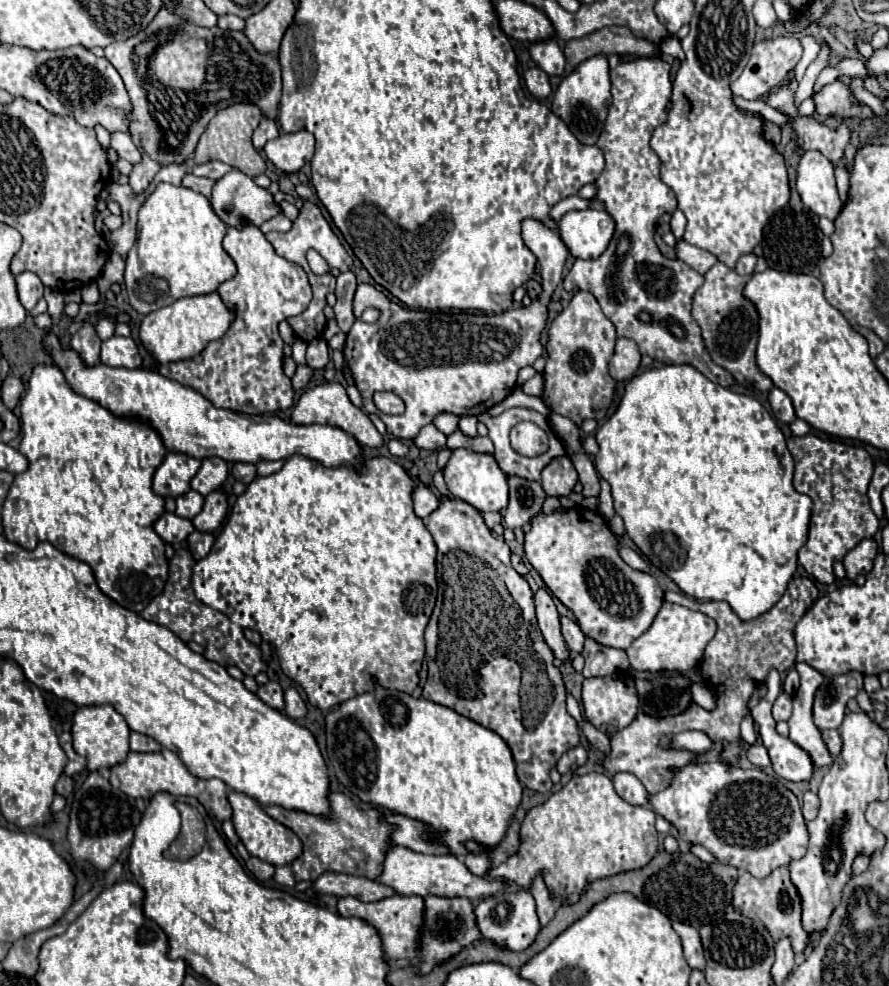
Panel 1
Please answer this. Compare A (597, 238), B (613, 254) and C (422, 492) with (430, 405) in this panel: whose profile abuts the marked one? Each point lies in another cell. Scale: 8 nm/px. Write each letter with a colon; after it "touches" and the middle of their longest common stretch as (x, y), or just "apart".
A: touches (563, 241)
B: touches (562, 278)
C: apart

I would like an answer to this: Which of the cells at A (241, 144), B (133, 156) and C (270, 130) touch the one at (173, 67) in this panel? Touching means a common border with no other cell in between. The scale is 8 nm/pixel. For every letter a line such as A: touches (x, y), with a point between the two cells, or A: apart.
A: touches (223, 109)
B: touches (137, 149)
C: touches (270, 118)

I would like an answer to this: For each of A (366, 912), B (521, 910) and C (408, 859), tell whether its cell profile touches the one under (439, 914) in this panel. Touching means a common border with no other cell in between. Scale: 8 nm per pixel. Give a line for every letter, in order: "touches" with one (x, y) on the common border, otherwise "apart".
A: touches (421, 928)
B: touches (476, 924)
C: touches (449, 896)

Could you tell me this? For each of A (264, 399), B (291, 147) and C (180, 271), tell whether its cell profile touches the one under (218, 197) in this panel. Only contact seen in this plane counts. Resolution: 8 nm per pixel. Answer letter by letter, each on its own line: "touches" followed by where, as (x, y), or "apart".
A: touches (243, 226)
B: apart
C: touches (215, 213)

